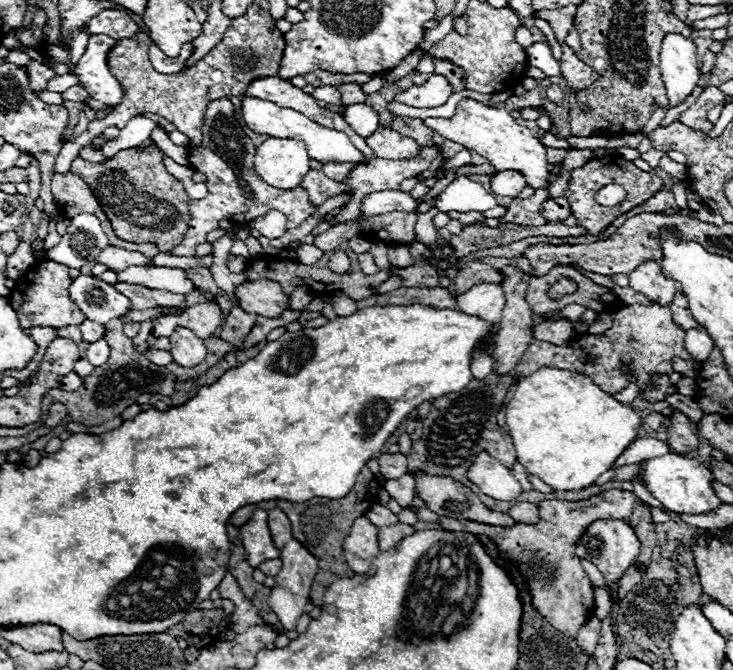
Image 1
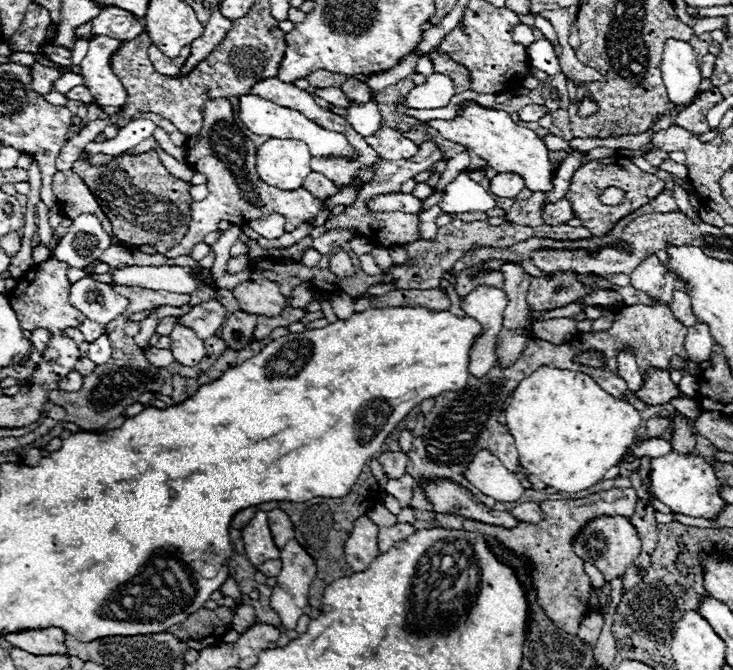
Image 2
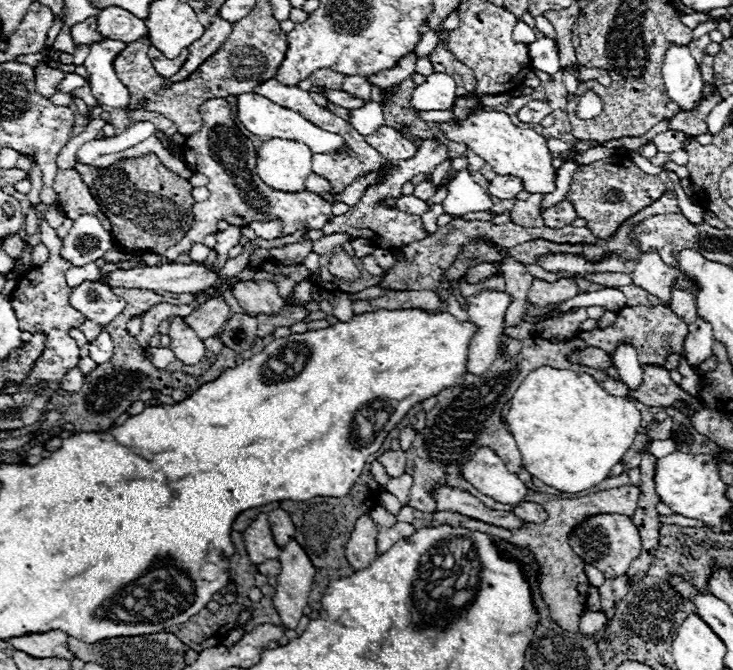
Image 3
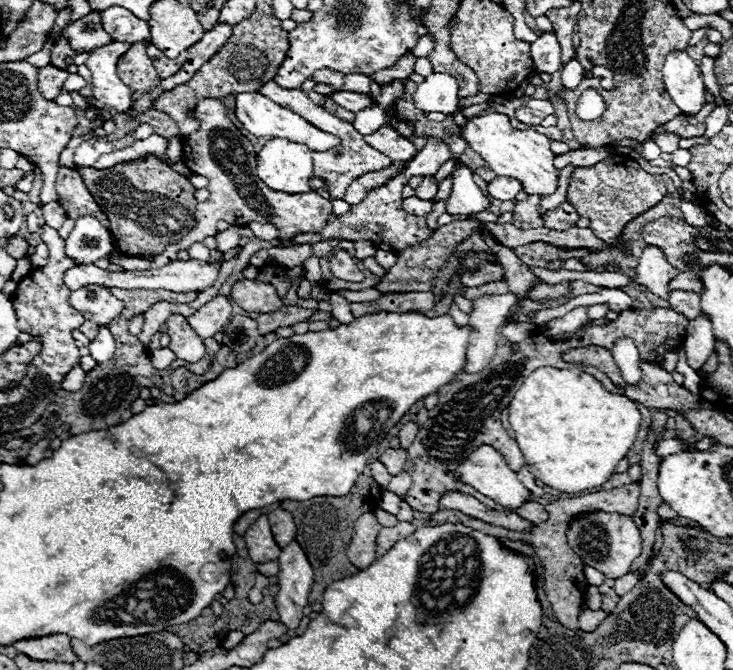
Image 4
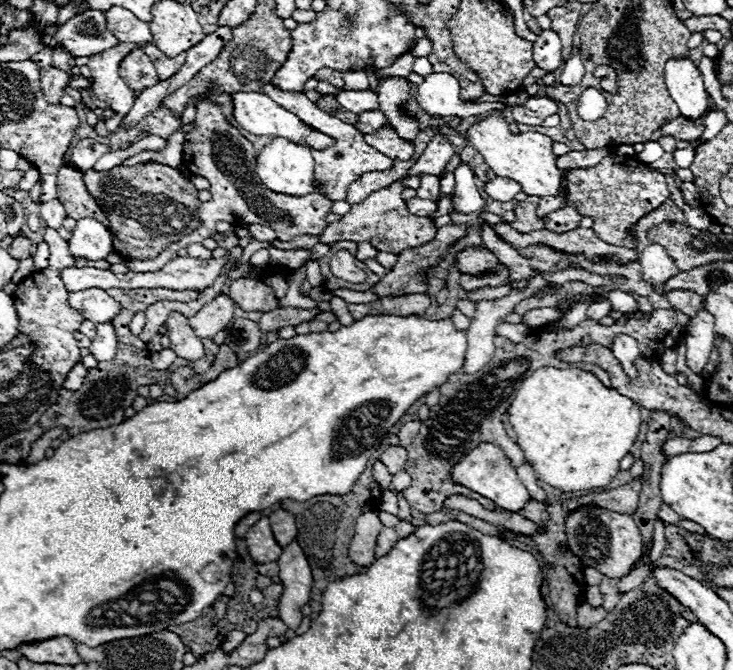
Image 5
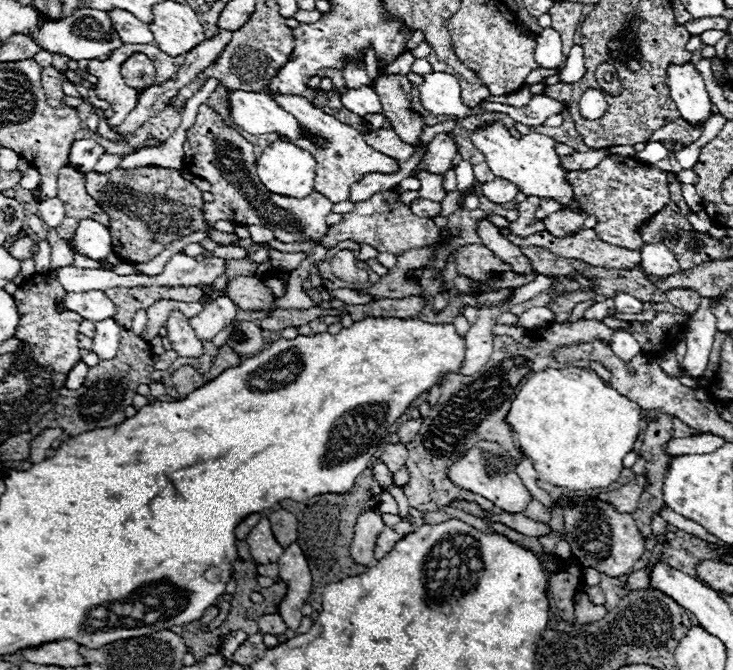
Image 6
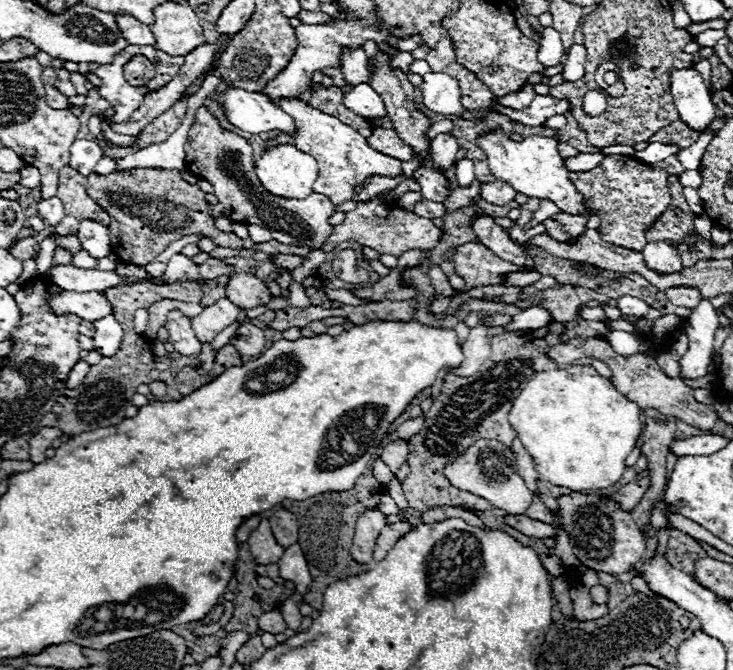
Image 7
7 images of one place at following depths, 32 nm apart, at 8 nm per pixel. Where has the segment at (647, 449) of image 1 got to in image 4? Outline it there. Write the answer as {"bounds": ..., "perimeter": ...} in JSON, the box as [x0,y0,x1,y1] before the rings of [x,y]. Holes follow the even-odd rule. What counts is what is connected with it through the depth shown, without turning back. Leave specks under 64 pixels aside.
{"bounds":[656,438,688,456],"perimeter":[[[674,438],[674,440],[662,440],[656,444],[658,454],[660,456],[668,456],[668,454],[678,454],[678,452],[686,452],[688,450],[688,442]]]}

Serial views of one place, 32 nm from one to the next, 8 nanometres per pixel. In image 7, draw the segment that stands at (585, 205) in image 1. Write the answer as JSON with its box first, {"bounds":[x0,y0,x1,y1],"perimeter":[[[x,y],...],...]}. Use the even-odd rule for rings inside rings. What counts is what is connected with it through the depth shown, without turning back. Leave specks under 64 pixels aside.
{"bounds":[570,156,672,252],"perimeter":[[[606,156],[594,170],[570,172],[570,180],[576,184],[578,192],[586,196],[586,204],[600,216],[602,224],[598,232],[602,240],[638,252],[648,244],[646,230],[654,226],[672,202],[668,172],[658,166],[642,164],[632,156]]]}

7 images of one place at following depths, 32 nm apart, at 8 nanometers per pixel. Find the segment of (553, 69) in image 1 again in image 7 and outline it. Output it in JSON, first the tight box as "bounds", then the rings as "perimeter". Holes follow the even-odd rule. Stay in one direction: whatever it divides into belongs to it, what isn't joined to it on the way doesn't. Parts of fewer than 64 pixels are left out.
{"bounds":[538,26,564,68],"perimeter":[[[552,26],[544,28],[544,36],[540,42],[542,42],[542,50],[538,54],[538,60],[542,60],[542,64],[546,64],[546,68],[562,62],[564,44],[560,42],[560,34]]]}

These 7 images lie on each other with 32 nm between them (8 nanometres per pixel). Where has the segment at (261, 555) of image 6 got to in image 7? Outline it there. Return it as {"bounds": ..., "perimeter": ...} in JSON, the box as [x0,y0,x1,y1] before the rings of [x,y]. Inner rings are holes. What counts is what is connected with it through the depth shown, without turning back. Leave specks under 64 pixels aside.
{"bounds":[248,518,284,564],"perimeter":[[[266,518],[250,534],[248,546],[258,564],[276,564],[284,554],[284,548],[276,544],[276,538],[272,536],[272,530],[270,530],[270,522]]]}

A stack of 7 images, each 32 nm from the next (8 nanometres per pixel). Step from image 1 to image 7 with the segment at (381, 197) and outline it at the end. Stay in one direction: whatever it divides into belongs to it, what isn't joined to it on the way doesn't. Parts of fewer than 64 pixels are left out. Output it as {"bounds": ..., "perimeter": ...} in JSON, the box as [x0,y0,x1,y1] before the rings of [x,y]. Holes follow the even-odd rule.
{"bounds":[414,200,446,220],"perimeter":[[[430,200],[418,202],[416,208],[414,208],[414,212],[416,212],[416,216],[430,218],[430,220],[434,220],[434,218],[444,218],[444,216],[446,216],[444,204],[442,204],[442,202],[430,202]]]}

